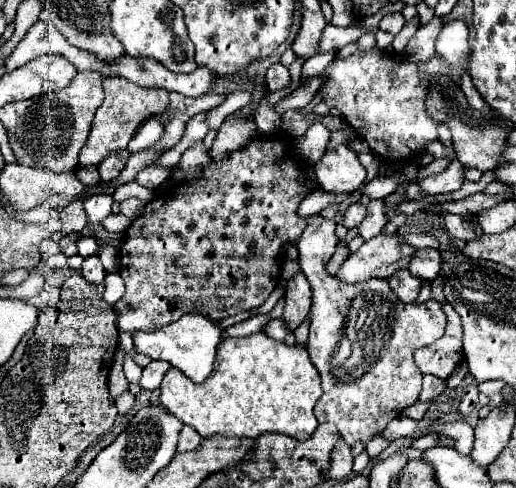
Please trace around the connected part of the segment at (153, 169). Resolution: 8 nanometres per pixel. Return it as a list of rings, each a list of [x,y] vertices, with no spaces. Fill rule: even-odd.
[[[151,164],[151,166],[143,168],[143,170],[137,174],[137,180],[135,180],[135,182],[141,184],[141,186],[145,186],[145,188],[155,190],[155,188],[161,186],[169,176],[171,176],[171,168]]]

